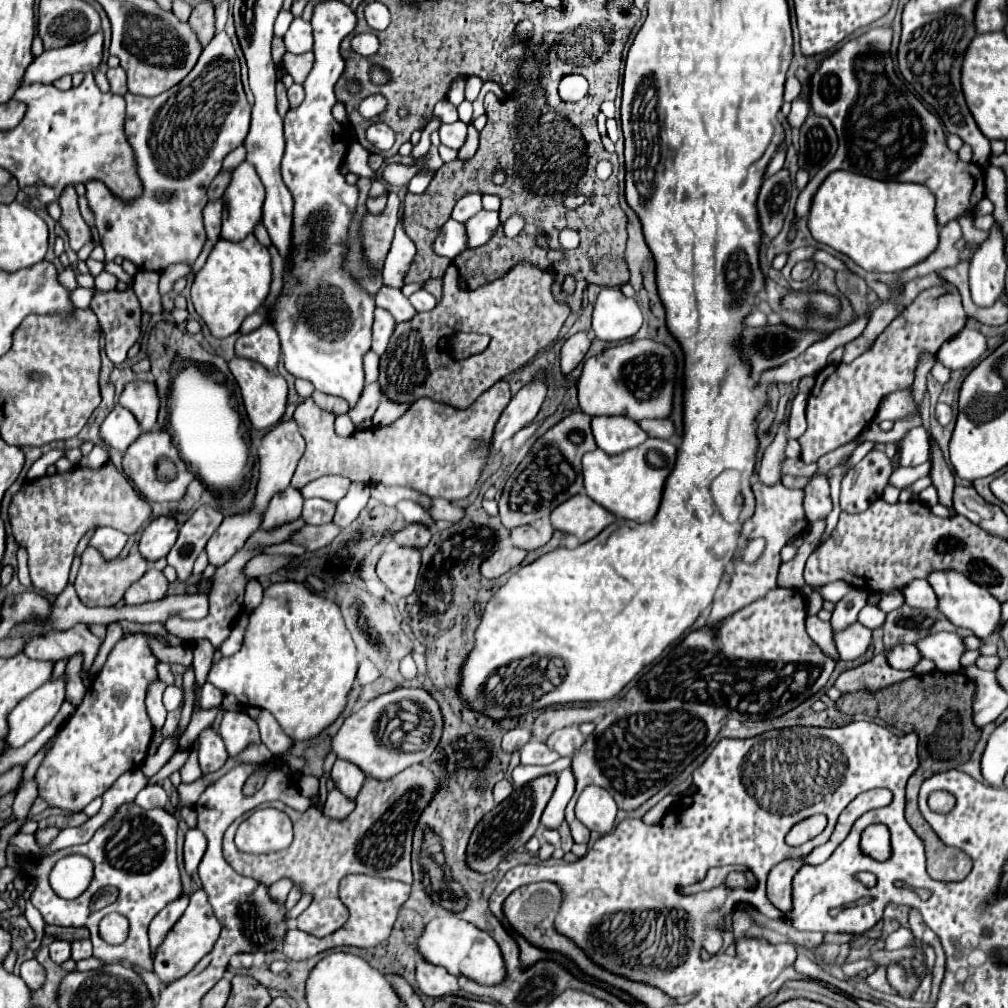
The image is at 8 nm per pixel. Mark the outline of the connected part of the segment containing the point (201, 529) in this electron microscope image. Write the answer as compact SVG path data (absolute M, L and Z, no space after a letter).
M203 505L181 525L177 543L166 557L167 564L176 571L177 581L187 581L191 577L197 555L207 545L209 537L213 535L221 521L223 521L221 511Z

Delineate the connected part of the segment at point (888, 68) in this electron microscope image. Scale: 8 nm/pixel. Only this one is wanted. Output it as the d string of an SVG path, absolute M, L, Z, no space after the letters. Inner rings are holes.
M871 29L865 35L847 41L839 51L835 51L831 57L827 57L821 67L813 73L809 81L811 97L813 97L813 111L817 115L825 115L831 119L837 135L839 135L839 153L823 165L818 173L809 181L795 203L795 219L801 219L809 213L813 195L825 181L825 177L833 171L847 169L851 173L867 175L881 181L909 181L909 183L921 183L927 185L933 195L937 197L937 221L939 225L945 225L951 219L967 217L975 213L977 203L985 197L985 173L983 167L977 163L963 163L955 151L947 147L947 135L943 131L941 121L937 115L933 115L925 105L913 95L905 93L903 81L895 75L893 61L889 55L891 47L891 29Z

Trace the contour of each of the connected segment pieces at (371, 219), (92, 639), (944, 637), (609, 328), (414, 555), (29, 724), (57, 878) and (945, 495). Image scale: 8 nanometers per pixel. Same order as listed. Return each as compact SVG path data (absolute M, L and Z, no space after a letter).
M391 191L385 211L381 215L367 213L363 219L363 245L365 245L369 263L375 267L383 265L383 259L389 251L393 231L395 231L395 225L399 221L399 207L401 207L401 201Z
M75 625L73 629L65 629L65 633L49 633L49 629L45 633L31 633L25 639L23 653L31 659L59 661L81 651L83 663L89 669L101 643L103 641L95 637L87 625Z
M937 633L917 643L925 659L935 661L939 671L955 673L961 667L961 657L967 651L965 641L957 633Z
M603 287L593 307L593 331L601 341L623 341L633 337L643 323L635 299L621 293L619 287Z
M395 547L379 557L377 577L389 587L389 591L407 597L415 589L419 567L421 567L421 549Z
M65 673L59 679L51 679L21 701L9 715L7 741L19 747L33 739L61 709L65 701Z
M69 855L55 863L49 881L59 897L75 899L89 887L91 877L93 877L91 861L81 855Z
M933 441L933 451L931 451L931 461L933 461L933 467L931 467L931 479L933 479L933 487L937 489L939 493L939 501L943 505L951 505L951 497L953 497L953 487L955 487L955 475L951 473L951 469L947 467L947 463L943 461L943 455L937 447L937 443Z

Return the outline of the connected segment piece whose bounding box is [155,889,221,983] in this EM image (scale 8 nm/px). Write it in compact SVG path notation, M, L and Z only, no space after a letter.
M199 889L197 893L191 895L187 911L181 915L177 925L173 925L173 929L169 931L169 937L165 937L165 941L161 943L161 949L157 949L157 953L155 953L155 973L159 975L159 979L163 983L171 983L171 981L183 977L187 971L191 971L193 965L205 953L211 951L213 943L219 937L219 931L221 931L221 923L213 915L211 905L207 903L207 895Z

